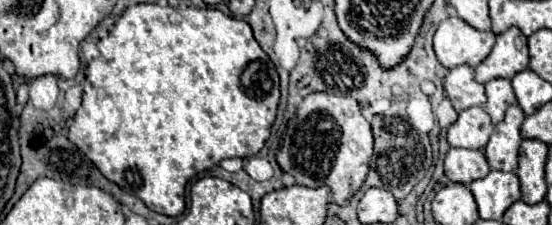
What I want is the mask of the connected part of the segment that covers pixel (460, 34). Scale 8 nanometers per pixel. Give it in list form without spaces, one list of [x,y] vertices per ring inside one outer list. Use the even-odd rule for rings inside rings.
[[[446,18],[434,34],[434,52],[442,66],[478,66],[494,48],[496,34],[472,28],[462,18]]]

